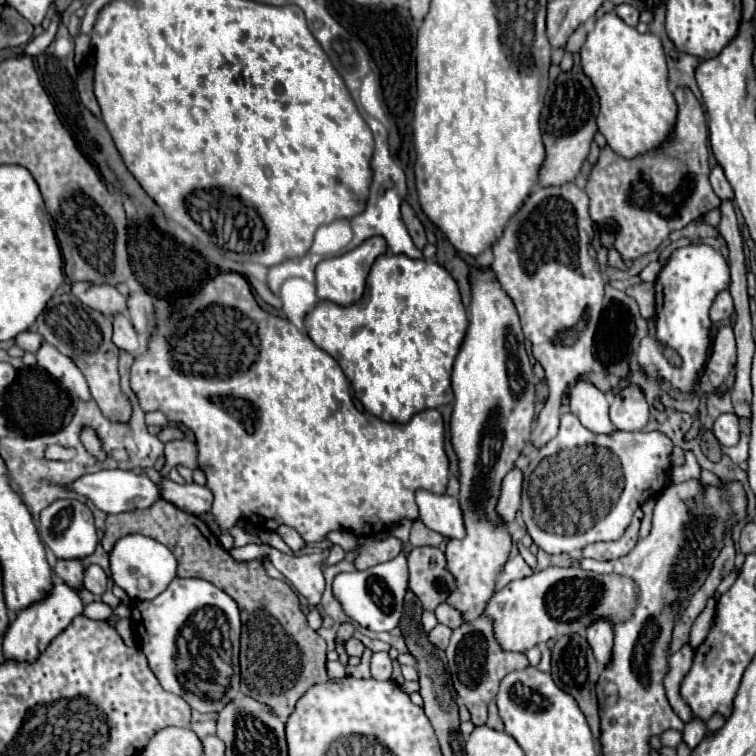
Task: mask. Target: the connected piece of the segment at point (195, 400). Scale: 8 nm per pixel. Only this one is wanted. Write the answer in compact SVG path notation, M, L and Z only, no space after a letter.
M219 273L211 277L197 293L185 297L155 297L155 331L149 335L147 351L137 355L131 365L131 389L139 399L139 407L149 411L161 411L169 421L179 421L189 427L197 437L199 447L199 469L207 475L207 487L213 491L213 517L223 531L233 527L241 517L249 519L253 525L261 529L277 529L281 523L293 527L307 543L323 541L329 531L345 529L355 533L357 537L369 537L375 533L373 527L383 525L391 527L399 519L417 519L419 511L415 505L415 489L427 489L433 493L445 493L447 477L449 477L449 463L443 449L443 417L437 409L425 409L415 413L407 425L387 423L375 415L367 415L355 409L353 399L349 395L347 379L339 367L339 363L319 349L309 335L301 333L291 321L269 315L263 311L253 293L249 283L239 273Z

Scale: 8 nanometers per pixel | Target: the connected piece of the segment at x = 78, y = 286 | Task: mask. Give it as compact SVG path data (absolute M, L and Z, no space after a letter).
M75 281L71 285L71 293L91 309L99 309L101 313L115 315L125 311L127 299L111 285L97 285L89 281Z

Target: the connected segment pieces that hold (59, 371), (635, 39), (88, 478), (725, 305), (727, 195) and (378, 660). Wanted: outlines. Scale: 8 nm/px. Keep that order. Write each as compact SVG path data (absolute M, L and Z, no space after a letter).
M43 341L39 351L35 353L37 363L43 365L45 371L49 371L71 395L77 395L77 399L89 399L89 387L79 371L79 367L63 353L59 353L51 343Z
M605 13L595 21L593 31L587 33L587 41L581 47L581 67L591 77L601 99L599 133L605 135L617 155L633 159L659 149L669 139L677 119L677 101L667 87L667 63L659 37L639 33L615 13Z
M101 469L97 473L87 473L87 475L81 475L79 479L71 481L65 487L87 497L97 509L101 509L105 513L123 513L123 511L131 511L131 509L147 509L161 497L157 485L147 475L133 473L133 471L121 471L121 469Z
M721 291L711 305L711 321L723 321L733 315L733 299L729 291Z
M715 165L715 169L711 171L711 185L713 185L713 191L721 197L721 201L733 201L733 189L719 165Z
M385 651L373 653L373 657L371 657L371 677L379 679L379 681L391 679L391 659Z

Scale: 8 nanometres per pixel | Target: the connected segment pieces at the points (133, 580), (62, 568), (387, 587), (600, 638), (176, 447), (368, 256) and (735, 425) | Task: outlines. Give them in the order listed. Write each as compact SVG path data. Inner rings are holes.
M127 535L127 537L117 539L109 553L109 569L111 569L111 579L115 581L115 585L119 585L133 603L157 597L177 577L175 555L163 543L159 543L151 537L145 537L145 535ZM141 577L149 579L149 583L151 583L151 587L147 591L141 591L137 585Z
M57 561L55 575L71 589L79 589L83 583L83 563L81 561Z
M401 553L399 557L373 565L365 571L339 573L333 579L333 597L341 603L341 609L357 621L361 627L371 631L391 631L399 625L399 617L403 613L403 597L407 589L407 561Z
M597 619L587 627L587 641L595 653L595 659L601 665L607 665L611 659L611 641L613 641L613 625L609 619Z
M187 439L169 441L167 455L169 455L169 467L183 465L189 469L197 469L197 447L193 441L187 441Z
M375 235L375 237L369 237L367 241L363 241L359 247L355 247L353 251L349 251L345 255L323 259L315 267L317 297L325 299L325 301L333 301L337 305L351 305L351 303L359 301L361 295L363 295L363 291L365 291L365 277L369 273L369 267L383 253L387 253L387 243L383 241L383 237Z
M735 413L721 415L715 421L713 433L721 445L737 445L739 443L739 417Z

